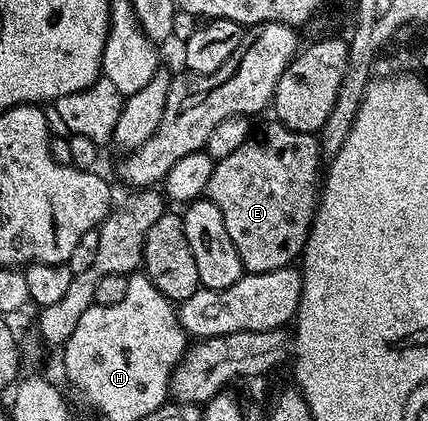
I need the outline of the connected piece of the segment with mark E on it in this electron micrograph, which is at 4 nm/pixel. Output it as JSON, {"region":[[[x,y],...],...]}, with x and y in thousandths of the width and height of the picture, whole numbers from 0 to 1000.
{"region":[[[650,287],[631,290],[598,321],[593,314],[561,349],[544,354],[535,373],[505,385],[479,456],[479,470],[516,496],[516,525],[526,525],[535,563],[544,563],[544,582],[554,582],[568,641],[577,648],[629,648],[638,639],[675,634],[706,608],[750,461],[743,328],[729,314],[687,311]]]}

